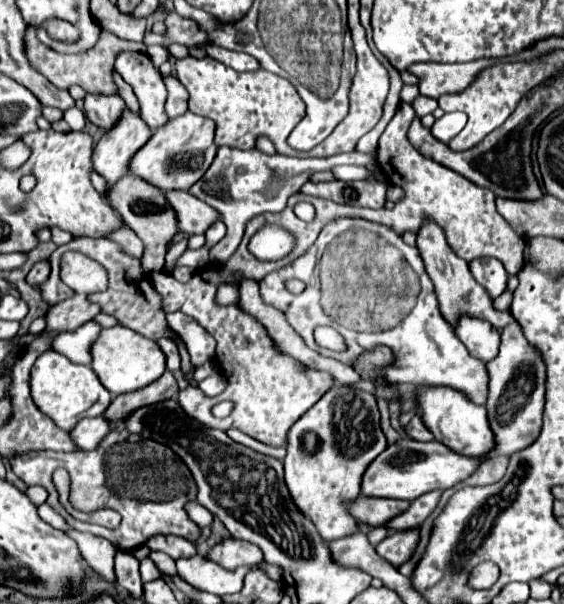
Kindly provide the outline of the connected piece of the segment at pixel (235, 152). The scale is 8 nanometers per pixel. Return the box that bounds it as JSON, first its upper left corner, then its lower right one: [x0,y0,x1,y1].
[188,147,374,263]

